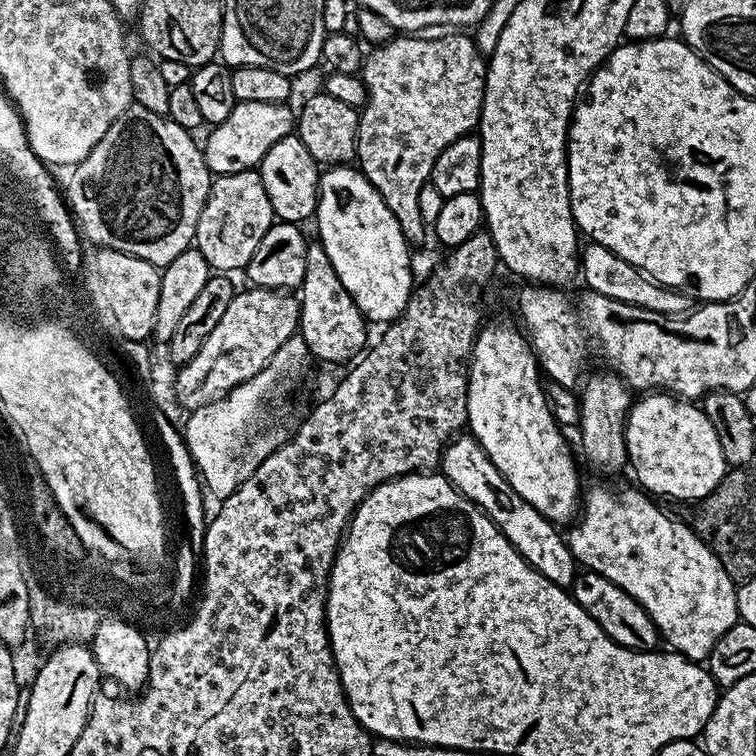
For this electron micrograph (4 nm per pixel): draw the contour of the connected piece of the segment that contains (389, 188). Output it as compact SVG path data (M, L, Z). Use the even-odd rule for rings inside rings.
M424 34L397 35L384 44L375 45L365 55L362 65L368 97L359 109L355 163L370 186L378 190L382 202L390 206L390 214L398 218L398 226L402 226L402 234L412 246L416 246L426 232L418 210L418 194L429 183L438 154L442 154L450 142L469 135L479 125L484 101L486 56L476 48L473 37L468 34L433 36L436 36L433 40L427 40Z

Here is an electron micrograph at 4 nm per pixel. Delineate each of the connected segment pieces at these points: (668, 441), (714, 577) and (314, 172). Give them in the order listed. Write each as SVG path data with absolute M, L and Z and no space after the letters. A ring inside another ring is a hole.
M659 390L641 395L628 409L624 437L630 472L632 468L633 474L636 475L635 483L653 497L673 496L676 500L695 502L711 494L725 474L726 465L722 446L718 442L718 434L699 403Z
M631 487L621 492L612 488L592 488L589 492L587 489L582 496L582 515L566 532L568 548L581 569L597 572L639 602L671 651L680 653L687 660L707 661L722 634L738 622L737 585L726 574L722 562L718 562L708 545L685 521L683 524L680 520L671 520L656 505L659 503L655 499L649 498L639 487Z
M293 134L274 142L258 166L262 186L266 186L266 198L270 198L272 215L277 221L300 224L311 221L316 214L316 199L320 193L321 165L306 150L299 135Z

